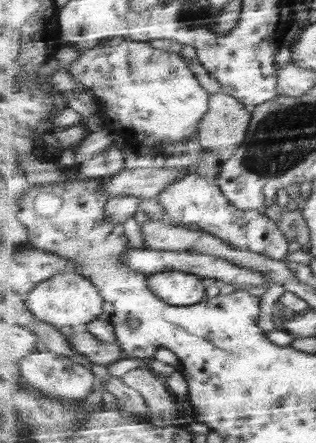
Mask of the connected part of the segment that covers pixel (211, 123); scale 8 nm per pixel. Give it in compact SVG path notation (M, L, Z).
M226 91L212 94L210 110L200 122L199 140L201 145L206 150L220 154L223 161L229 161L238 152L238 148L246 141L253 117L253 108L249 107L241 99L234 97L234 95Z

